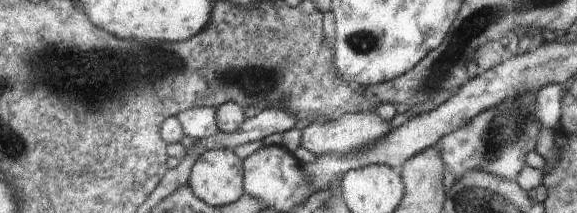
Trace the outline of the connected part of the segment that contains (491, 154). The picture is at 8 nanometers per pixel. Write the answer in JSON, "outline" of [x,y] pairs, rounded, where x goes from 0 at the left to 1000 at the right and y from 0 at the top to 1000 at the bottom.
{"outline":[[[924,432],[898,460],[879,460],[868,488],[828,531],[797,610],[768,638],[754,690],[763,700],[789,840],[802,831],[813,798],[837,798],[889,845],[910,775],[910,732],[927,704],[931,629],[938,606],[925,545],[927,488],[929,441]]]}

